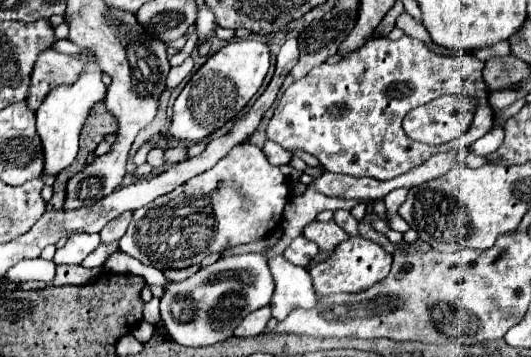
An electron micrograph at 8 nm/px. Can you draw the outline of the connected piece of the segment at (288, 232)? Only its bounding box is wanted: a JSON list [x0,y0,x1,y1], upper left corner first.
[263,183,357,259]

